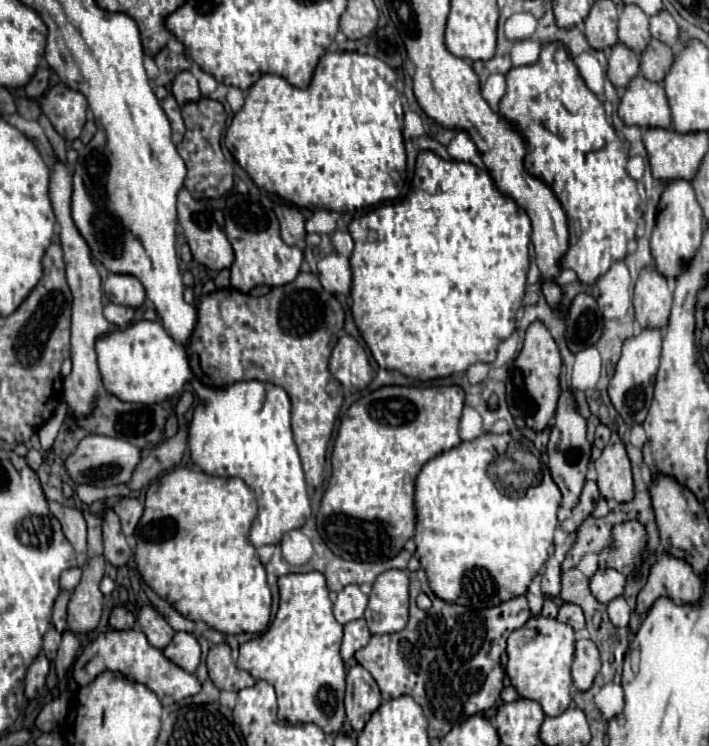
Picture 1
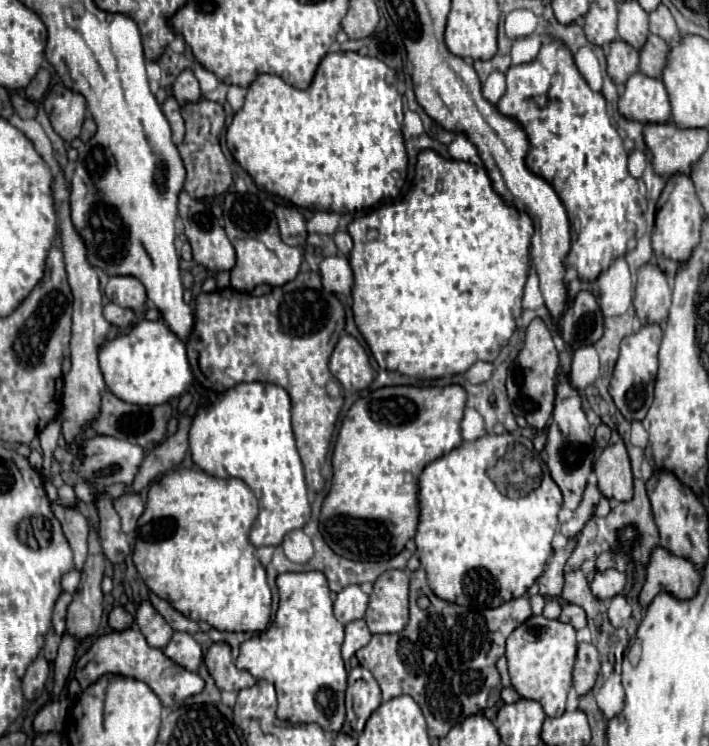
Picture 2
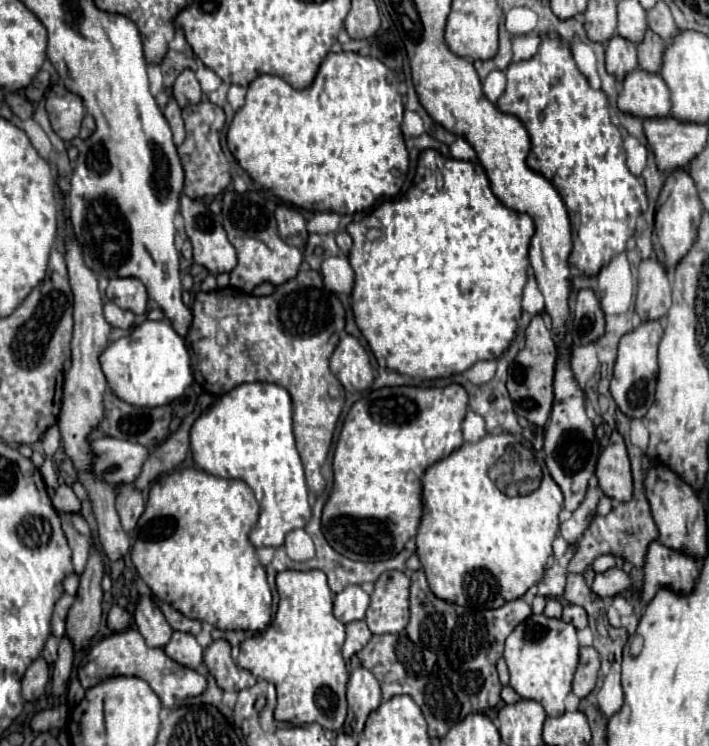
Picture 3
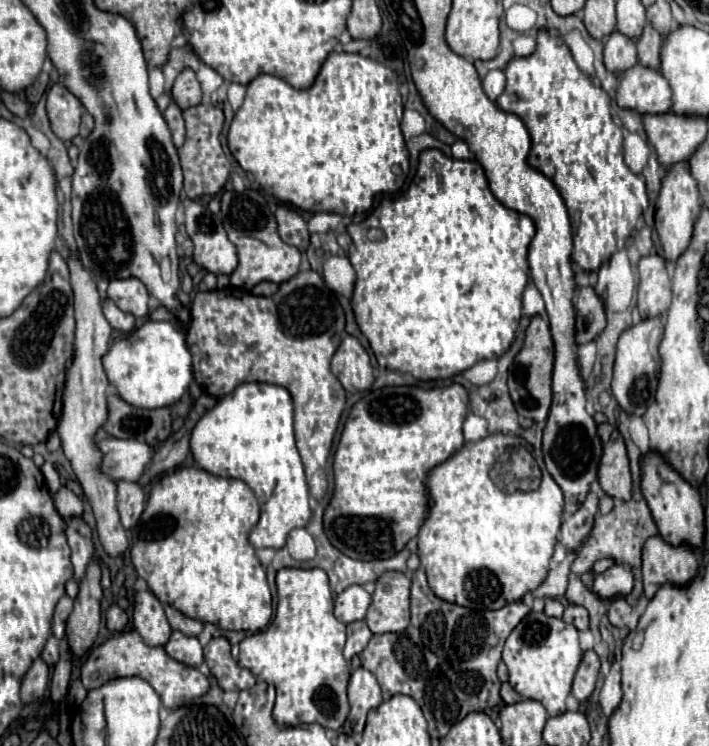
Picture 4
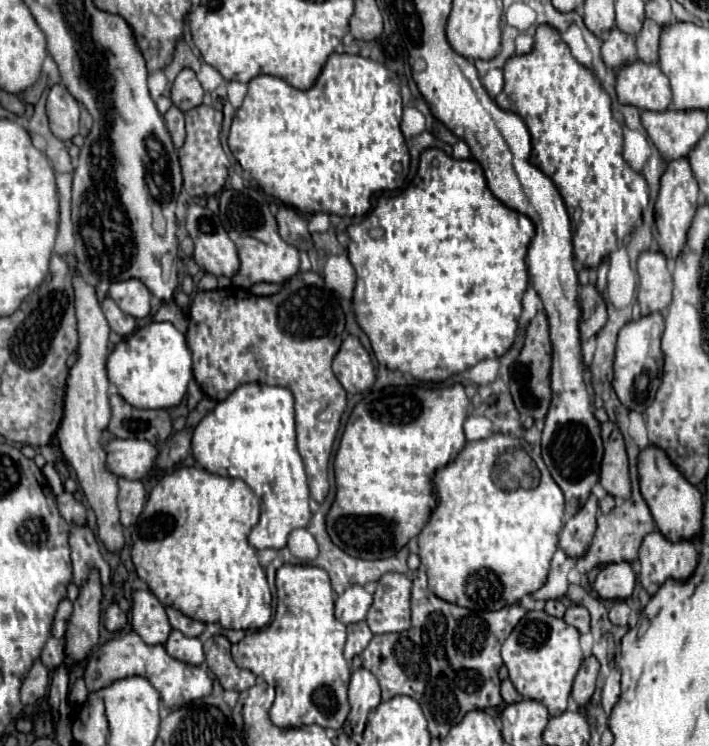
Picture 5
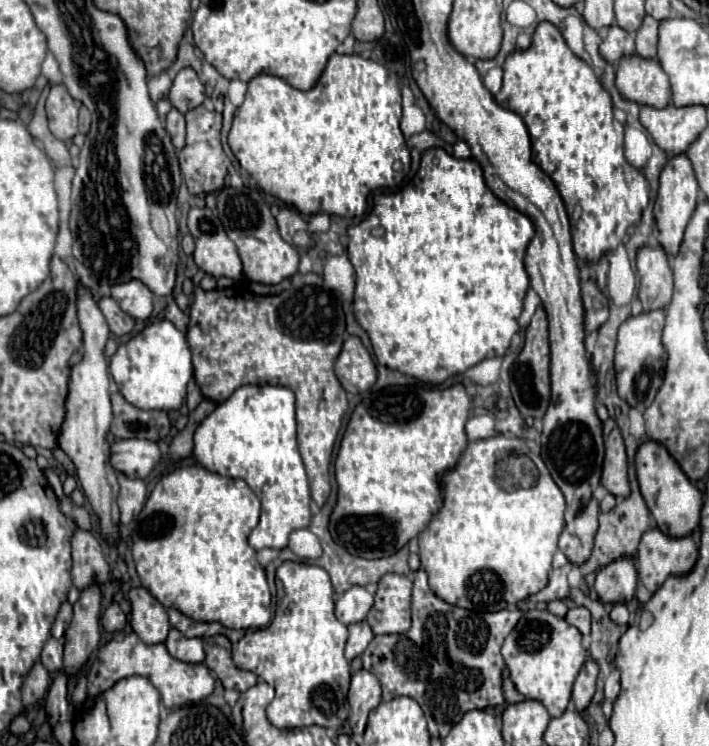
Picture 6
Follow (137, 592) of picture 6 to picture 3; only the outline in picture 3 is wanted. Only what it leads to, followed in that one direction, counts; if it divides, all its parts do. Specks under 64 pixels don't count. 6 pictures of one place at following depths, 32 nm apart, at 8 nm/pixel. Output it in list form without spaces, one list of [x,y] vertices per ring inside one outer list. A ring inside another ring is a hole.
[[[140,596],[134,622],[138,626],[138,632],[144,636],[146,644],[154,648],[164,648],[174,632],[150,596]]]

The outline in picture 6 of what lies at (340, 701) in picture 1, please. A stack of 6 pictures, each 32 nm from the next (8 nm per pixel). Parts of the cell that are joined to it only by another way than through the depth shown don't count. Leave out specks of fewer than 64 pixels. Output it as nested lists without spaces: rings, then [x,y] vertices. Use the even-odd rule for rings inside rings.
[[[284,562],[276,570],[276,614],[274,620],[260,630],[246,632],[238,642],[236,666],[252,670],[256,676],[274,684],[276,696],[268,706],[268,720],[276,728],[302,728],[302,726],[324,726],[340,728],[348,716],[348,684],[350,684],[350,664],[344,658],[344,644],[348,630],[334,616],[334,590],[330,576],[324,568],[302,562]]]

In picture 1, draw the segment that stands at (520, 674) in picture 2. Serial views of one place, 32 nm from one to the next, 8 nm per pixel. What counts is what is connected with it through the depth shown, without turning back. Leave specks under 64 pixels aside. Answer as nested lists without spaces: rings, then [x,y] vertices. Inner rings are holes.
[[[532,616],[522,628],[510,634],[506,650],[508,650],[506,672],[518,694],[522,698],[540,702],[546,716],[562,714],[570,706],[570,690],[572,690],[570,666],[574,658],[574,630],[558,620]]]

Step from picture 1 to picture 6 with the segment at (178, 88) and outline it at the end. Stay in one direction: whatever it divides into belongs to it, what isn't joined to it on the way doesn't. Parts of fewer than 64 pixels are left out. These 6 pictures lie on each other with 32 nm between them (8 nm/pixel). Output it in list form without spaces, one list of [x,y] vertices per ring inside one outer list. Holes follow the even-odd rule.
[[[182,68],[170,88],[168,100],[172,102],[172,106],[178,108],[180,112],[188,112],[188,110],[200,106],[204,102],[204,98],[206,98],[204,84],[198,80],[196,72],[192,68]]]

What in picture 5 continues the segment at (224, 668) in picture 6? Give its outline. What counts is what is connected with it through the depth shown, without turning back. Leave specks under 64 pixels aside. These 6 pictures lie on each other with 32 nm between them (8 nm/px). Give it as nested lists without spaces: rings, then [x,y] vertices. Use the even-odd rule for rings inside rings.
[[[214,636],[204,644],[206,664],[218,678],[224,690],[242,692],[256,684],[256,676],[246,669],[239,668],[230,652],[231,643],[224,636]]]

